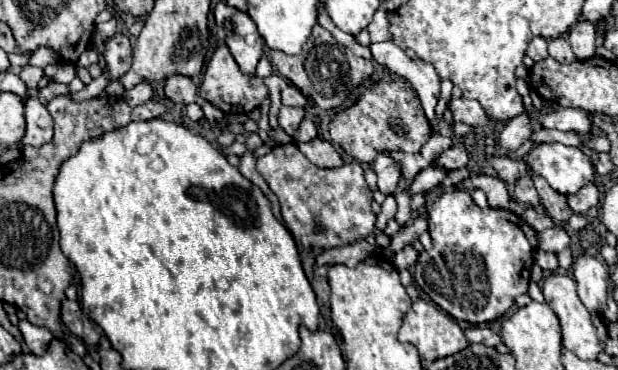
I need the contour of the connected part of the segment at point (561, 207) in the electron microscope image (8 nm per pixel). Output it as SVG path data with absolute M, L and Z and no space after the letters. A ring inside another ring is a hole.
M533 174L533 182L535 182L535 188L541 196L541 204L545 206L547 214L555 220L555 222L567 222L569 216L571 216L571 210L565 210L567 208L567 198L561 196L559 192L555 192L541 176Z

